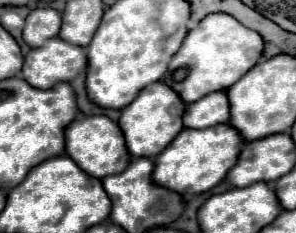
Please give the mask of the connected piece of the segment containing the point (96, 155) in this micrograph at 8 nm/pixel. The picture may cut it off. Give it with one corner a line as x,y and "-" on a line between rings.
78,115
66,129
64,129
64,137
66,137
66,155
88,175
96,177
96,179
104,179
106,175
114,175
114,173
122,173
122,169
126,169
130,155
126,151
124,145
124,137
120,127
108,119
106,115
92,115
92,117
84,117

